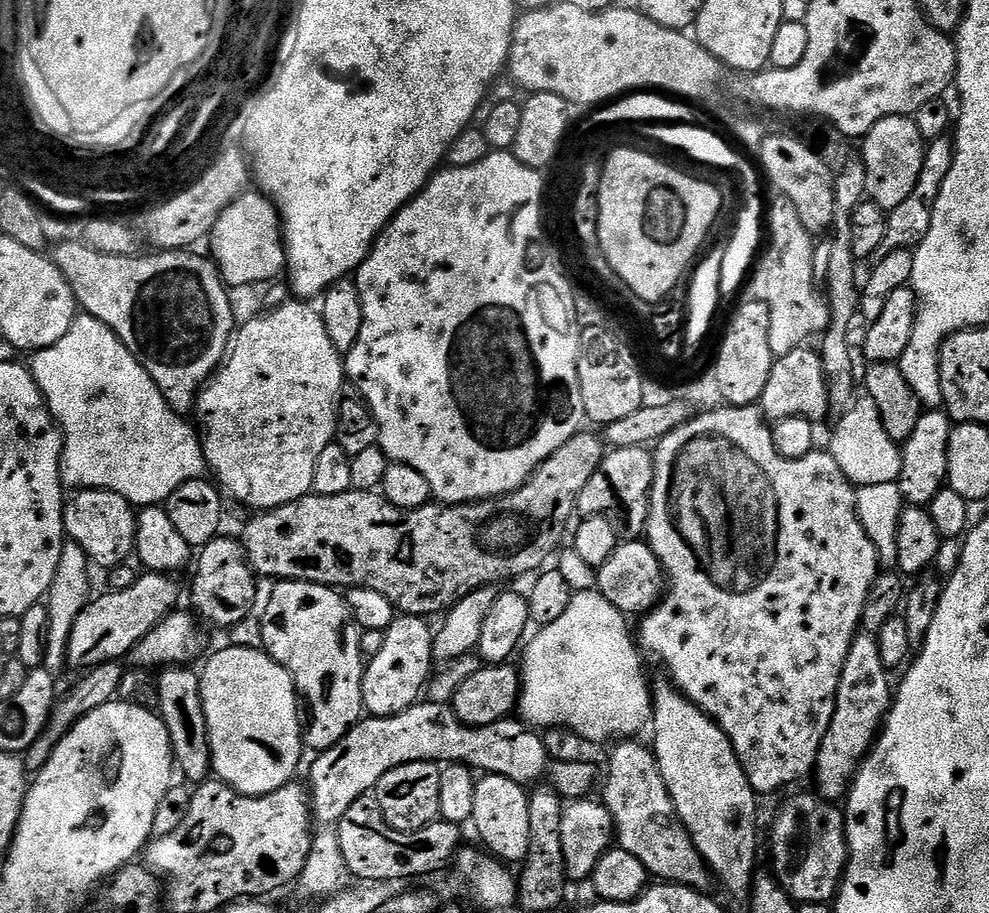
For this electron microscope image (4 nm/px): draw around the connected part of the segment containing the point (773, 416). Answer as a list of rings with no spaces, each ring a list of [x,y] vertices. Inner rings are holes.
[[[801,346],[790,350],[790,354],[775,357],[770,378],[766,382],[766,390],[762,390],[758,407],[768,422],[785,420],[791,416],[819,422],[824,415],[829,415],[828,383],[819,351],[812,346]]]

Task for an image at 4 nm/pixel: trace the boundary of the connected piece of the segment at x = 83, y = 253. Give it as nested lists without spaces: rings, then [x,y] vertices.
[[[80,239],[62,241],[50,252],[50,259],[68,279],[77,305],[87,315],[110,326],[119,340],[139,356],[170,406],[178,413],[188,414],[191,408],[193,411],[202,386],[223,365],[234,339],[232,300],[228,297],[229,289],[220,278],[219,267],[207,255],[195,256],[192,250],[156,250],[153,253],[153,256],[115,256],[99,252]]]

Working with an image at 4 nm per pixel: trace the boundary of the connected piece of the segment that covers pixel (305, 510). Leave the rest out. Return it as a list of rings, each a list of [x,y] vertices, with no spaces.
[[[588,431],[576,432],[570,442],[558,446],[521,488],[489,500],[466,504],[429,502],[421,508],[399,508],[379,491],[353,490],[333,496],[309,494],[277,508],[257,511],[253,515],[256,517],[244,528],[244,553],[248,555],[253,572],[261,577],[373,588],[384,592],[401,613],[425,618],[431,617],[431,612],[443,613],[466,594],[477,592],[488,584],[499,585],[500,580],[535,573],[547,565],[544,563],[548,555],[559,546],[568,528],[568,519],[577,511],[582,490],[592,475],[601,471],[606,444],[597,433],[596,437]]]

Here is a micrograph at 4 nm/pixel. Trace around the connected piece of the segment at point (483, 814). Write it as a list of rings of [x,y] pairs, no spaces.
[[[484,774],[475,781],[473,814],[471,823],[476,823],[476,832],[484,839],[483,847],[501,861],[523,862],[530,850],[530,806],[529,793],[525,785],[514,782],[508,776]]]

